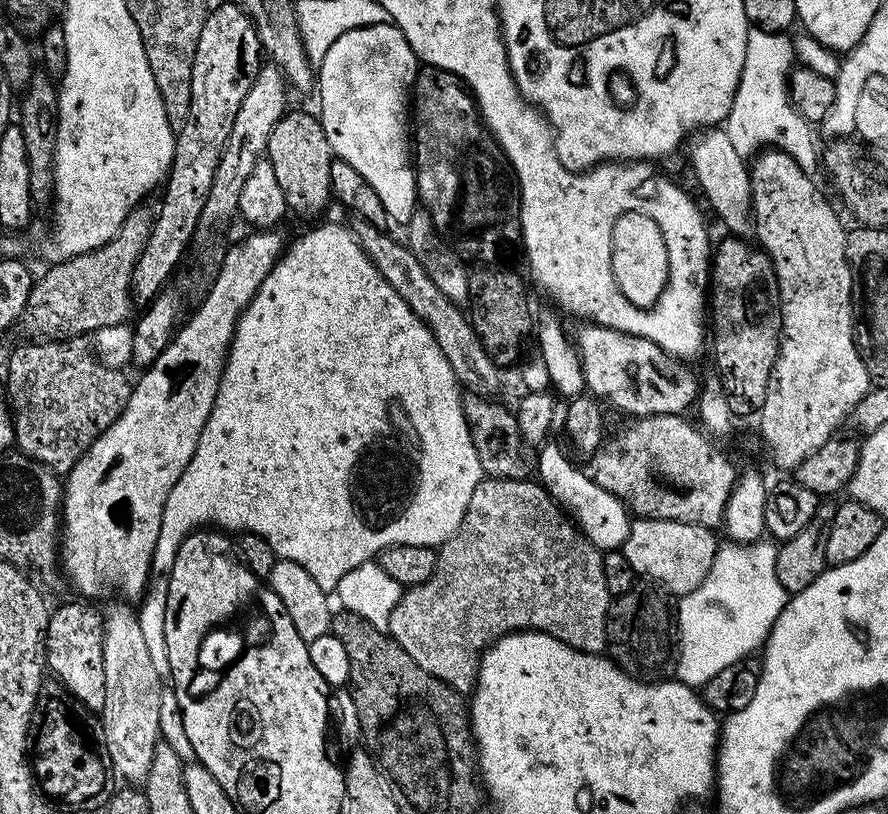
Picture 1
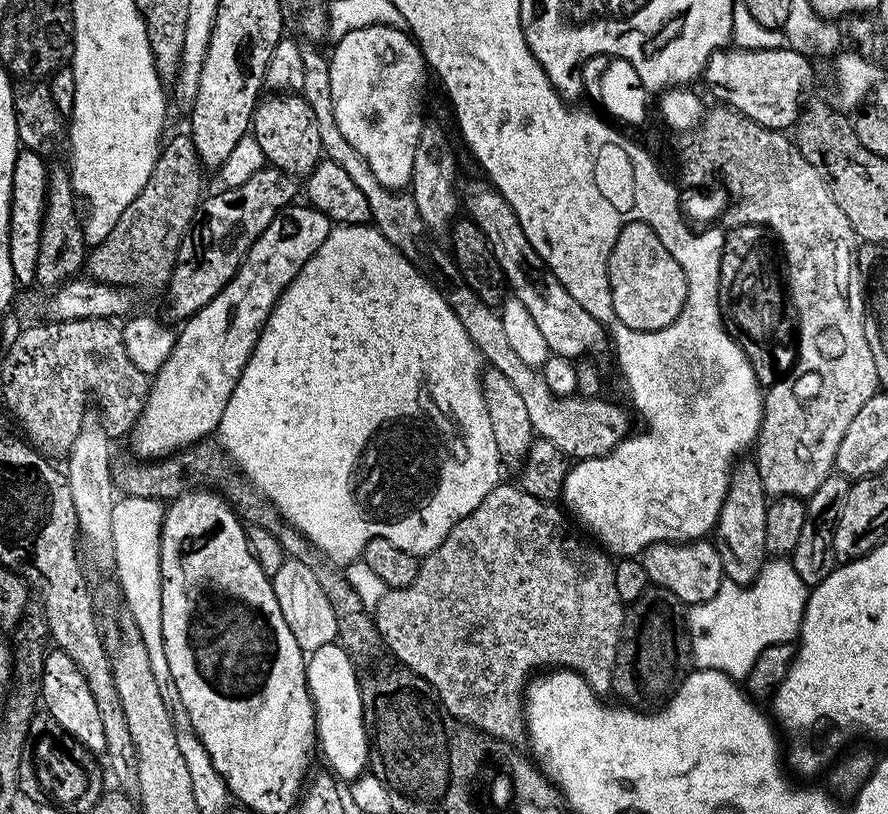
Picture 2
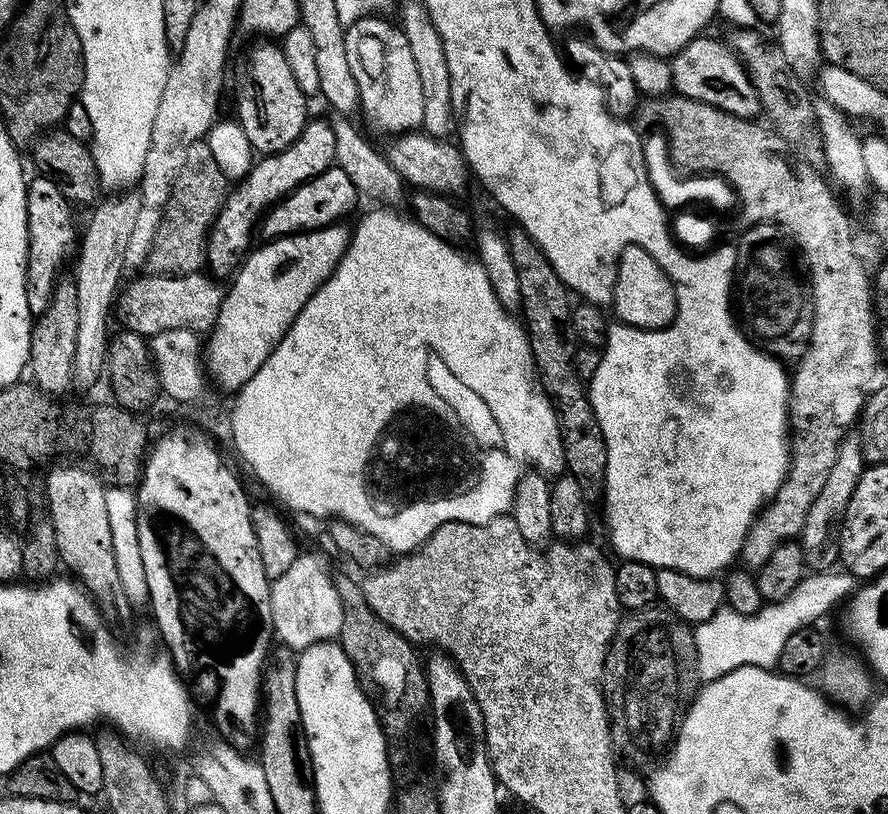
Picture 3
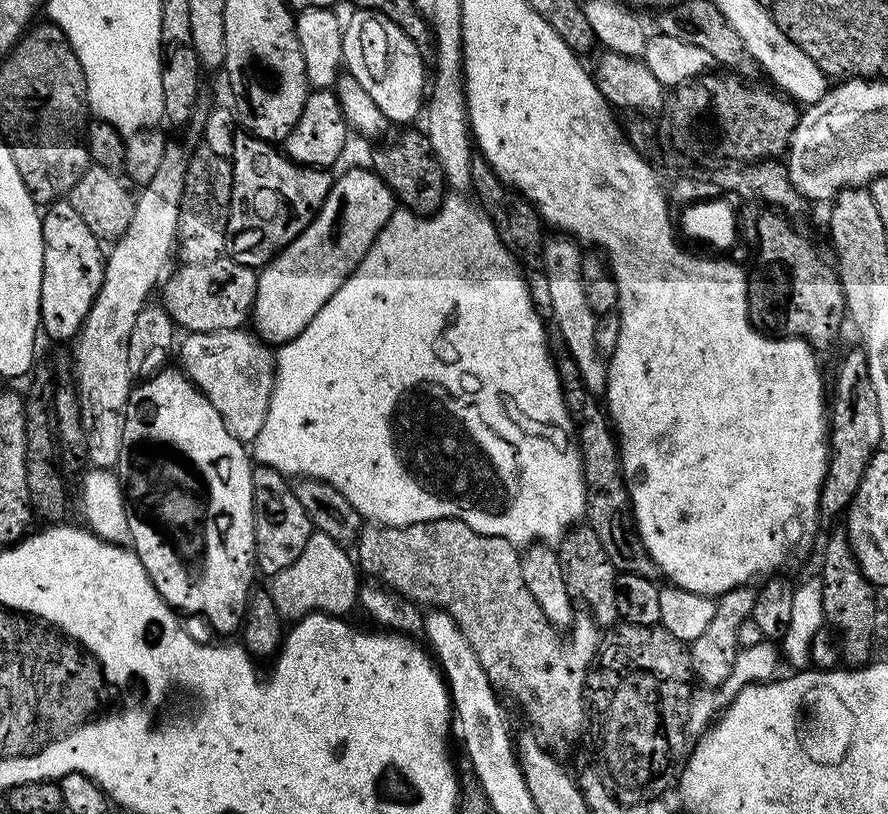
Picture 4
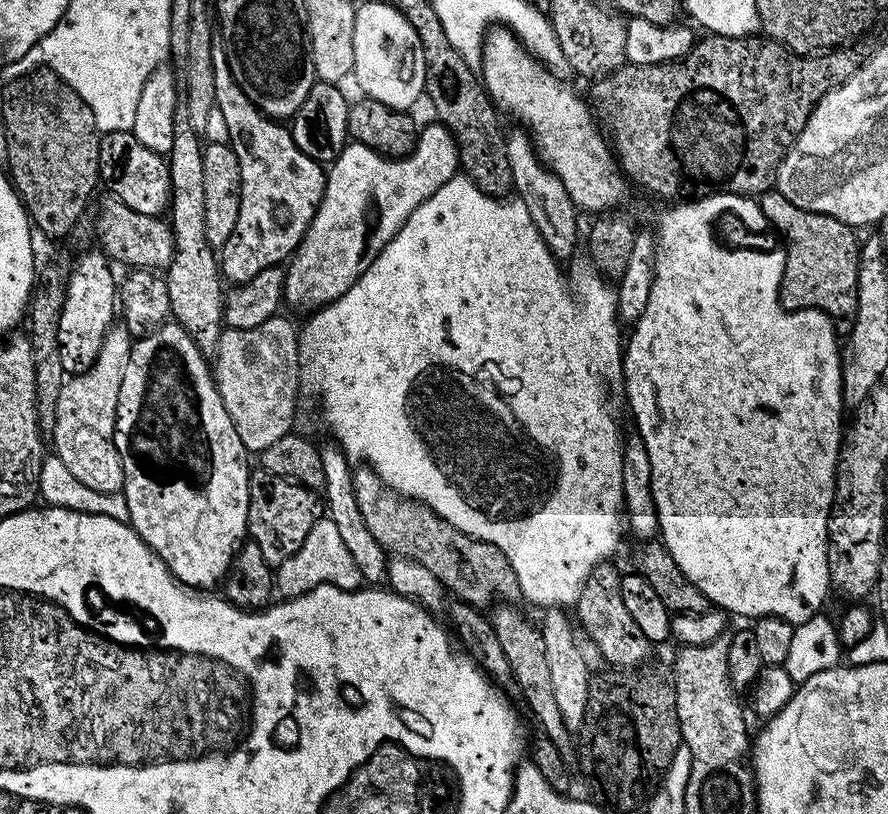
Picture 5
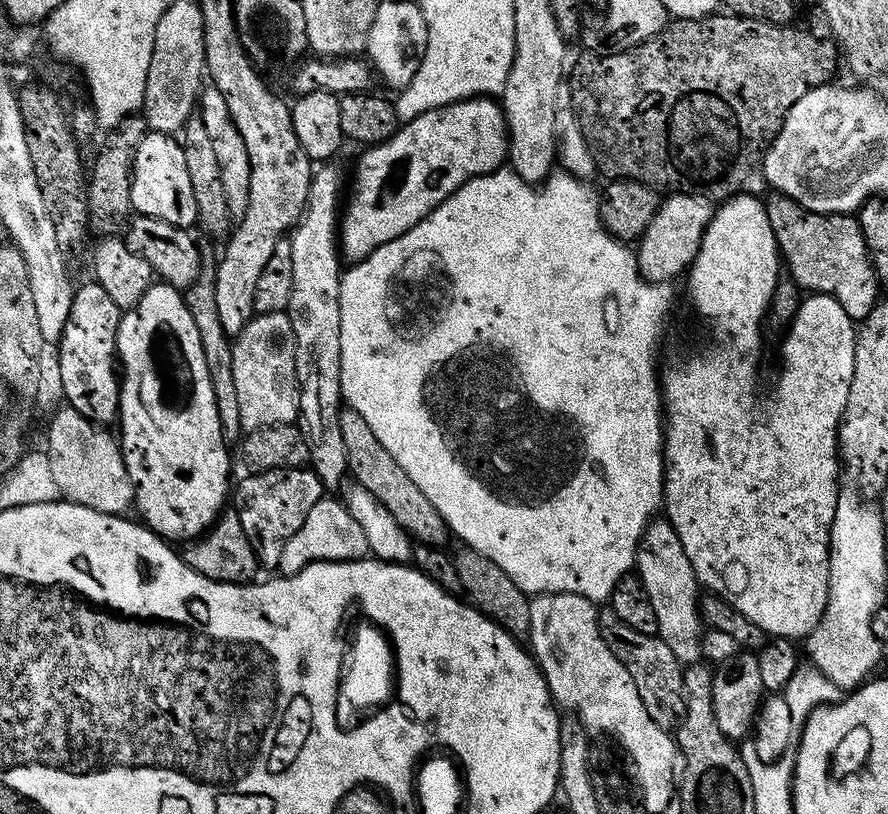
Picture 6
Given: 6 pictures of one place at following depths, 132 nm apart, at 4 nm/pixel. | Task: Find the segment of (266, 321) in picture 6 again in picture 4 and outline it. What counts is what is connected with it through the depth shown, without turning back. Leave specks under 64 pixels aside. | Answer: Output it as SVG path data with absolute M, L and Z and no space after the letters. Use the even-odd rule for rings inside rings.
M244 328L221 332L190 332L178 344L179 367L185 376L204 393L222 414L226 430L241 442L254 442L270 404L270 394L276 381L274 352L259 336Z

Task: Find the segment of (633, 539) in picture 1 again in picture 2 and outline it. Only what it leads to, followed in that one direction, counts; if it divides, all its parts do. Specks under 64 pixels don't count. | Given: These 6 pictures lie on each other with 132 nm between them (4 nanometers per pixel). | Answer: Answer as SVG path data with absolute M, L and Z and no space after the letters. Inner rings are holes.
M701 538L687 542L658 542L644 549L642 559L646 566L649 581L655 587L665 588L674 594L685 606L701 604L714 594L718 594L718 586L725 581L722 559L711 539Z

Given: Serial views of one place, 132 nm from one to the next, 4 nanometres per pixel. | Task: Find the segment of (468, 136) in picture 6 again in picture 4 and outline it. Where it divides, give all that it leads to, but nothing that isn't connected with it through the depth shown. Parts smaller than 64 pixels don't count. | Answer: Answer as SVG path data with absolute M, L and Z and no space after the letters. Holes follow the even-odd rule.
M352 168L345 176L337 175L320 213L306 230L259 269L250 324L265 344L285 344L310 326L314 314L330 302L334 290L366 258L366 250L370 250L374 238L378 238L382 226L386 226L396 211L398 201L391 189L376 173L364 168Z

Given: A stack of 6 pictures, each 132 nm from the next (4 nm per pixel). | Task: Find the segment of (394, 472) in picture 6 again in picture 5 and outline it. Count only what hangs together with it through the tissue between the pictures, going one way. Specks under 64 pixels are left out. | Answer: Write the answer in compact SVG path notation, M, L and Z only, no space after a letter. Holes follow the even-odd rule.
M367 466L357 467L352 473L352 481L354 482L354 498L358 498L358 510L362 510L362 519L366 522L370 534L374 534L374 542L381 544L385 553L393 557L405 556L408 560L426 566L426 570L430 570L430 574L434 574L434 578L438 578L442 587L455 599L465 600L467 604L473 604L475 608L487 609L487 604L492 606L497 603L496 599L500 599L498 600L500 602L516 602L521 599L520 587L510 562L493 544L475 540L474 537L455 528L450 522L446 522L438 514L431 512L426 505L399 496L398 493L387 488L375 472Z

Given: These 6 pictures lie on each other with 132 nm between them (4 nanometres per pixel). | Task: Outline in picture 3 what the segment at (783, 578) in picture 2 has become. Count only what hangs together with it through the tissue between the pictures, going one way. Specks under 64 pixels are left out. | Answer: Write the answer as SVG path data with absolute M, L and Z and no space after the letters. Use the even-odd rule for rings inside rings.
M829 570L827 572L812 572L805 575L798 586L779 602L768 602L758 610L757 613L746 614L736 613L729 606L721 607L710 619L701 624L695 625L696 634L696 657L698 658L698 670L700 671L701 681L716 680L722 674L730 670L738 670L738 666L758 666L759 668L775 669L780 662L782 646L790 639L790 634L794 634L803 628L811 628L820 620L840 599L851 597L858 587L857 577L843 570Z

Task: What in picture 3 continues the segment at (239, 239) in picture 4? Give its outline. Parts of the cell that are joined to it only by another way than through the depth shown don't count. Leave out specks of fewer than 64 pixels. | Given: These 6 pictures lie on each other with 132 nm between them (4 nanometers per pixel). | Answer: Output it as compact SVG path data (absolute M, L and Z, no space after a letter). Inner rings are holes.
M335 166L327 168L322 174L311 176L305 184L299 184L289 196L285 196L267 209L258 228L259 235L264 235L263 239L269 241L277 240L280 236L293 236L296 232L312 232L315 228L328 228L332 224L343 221L345 219L343 216L350 215L356 208L356 200L358 201L358 193L354 182L350 182L350 174Z

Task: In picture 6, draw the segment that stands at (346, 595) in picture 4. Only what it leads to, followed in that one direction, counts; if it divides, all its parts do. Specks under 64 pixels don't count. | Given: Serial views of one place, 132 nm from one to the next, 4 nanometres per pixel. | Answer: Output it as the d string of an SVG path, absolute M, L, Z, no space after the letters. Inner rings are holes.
M325 498L314 502L310 514L306 514L306 522L302 522L294 538L290 538L290 542L286 542L282 549L279 575L293 576L319 560L362 560L369 555L362 526L354 522L354 514L350 514L347 503L343 499L336 499L340 498Z

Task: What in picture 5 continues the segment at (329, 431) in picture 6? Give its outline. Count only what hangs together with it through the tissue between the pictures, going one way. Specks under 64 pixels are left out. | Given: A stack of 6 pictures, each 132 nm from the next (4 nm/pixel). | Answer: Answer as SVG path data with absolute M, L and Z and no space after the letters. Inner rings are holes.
M326 446L320 448L322 464L322 478L324 487L322 489L322 504L326 509L327 519L338 526L338 534L350 550L350 558L354 558L354 566L358 566L361 581L368 586L380 586L388 579L388 561L384 547L374 542L374 534L366 527L362 519L362 510L358 510L358 498L354 498L354 482L352 481L353 465L350 463L344 451L338 446Z

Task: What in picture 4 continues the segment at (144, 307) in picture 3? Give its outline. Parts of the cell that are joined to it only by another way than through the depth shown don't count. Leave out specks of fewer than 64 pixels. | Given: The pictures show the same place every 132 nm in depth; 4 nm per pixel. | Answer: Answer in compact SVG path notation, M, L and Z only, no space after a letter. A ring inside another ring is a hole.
M225 254L214 262L184 264L174 272L163 281L158 292L158 300L177 329L185 333L221 332L244 328L249 323L256 301L257 269L233 260Z

